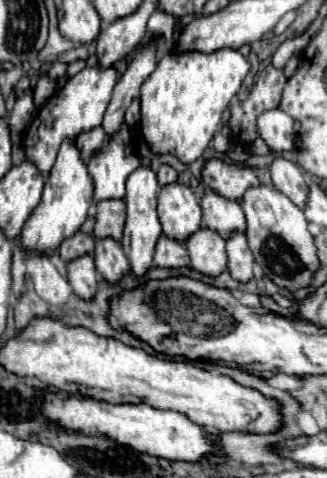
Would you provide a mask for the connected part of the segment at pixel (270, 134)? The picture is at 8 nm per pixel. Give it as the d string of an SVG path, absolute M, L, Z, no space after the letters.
M275 108L257 118L259 136L267 142L273 152L285 152L295 148L295 130L293 118L283 110Z

